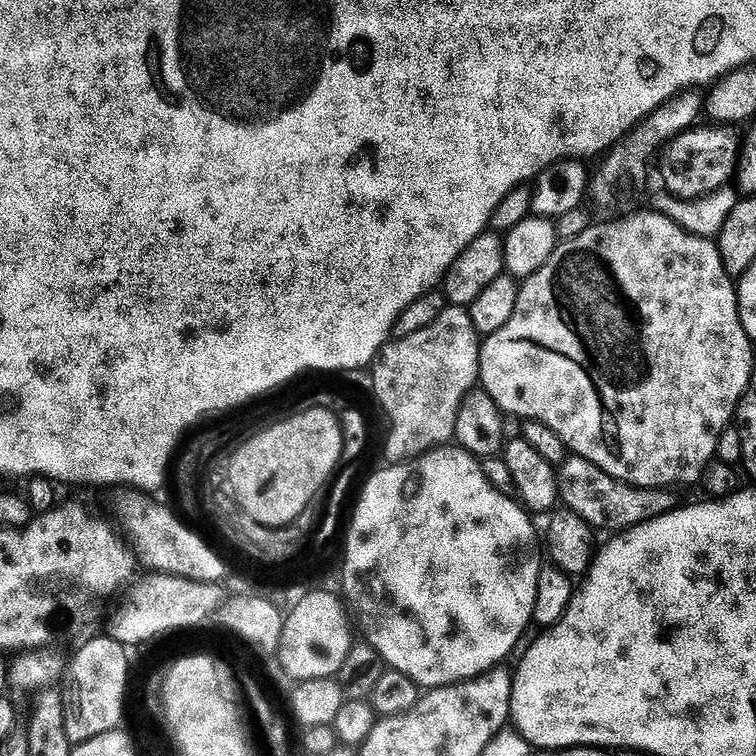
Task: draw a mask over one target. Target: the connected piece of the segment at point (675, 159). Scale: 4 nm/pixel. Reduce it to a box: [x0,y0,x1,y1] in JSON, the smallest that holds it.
[659,126,742,200]

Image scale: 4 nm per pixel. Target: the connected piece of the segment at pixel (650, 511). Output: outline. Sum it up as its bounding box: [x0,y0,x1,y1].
[556,455,678,534]

